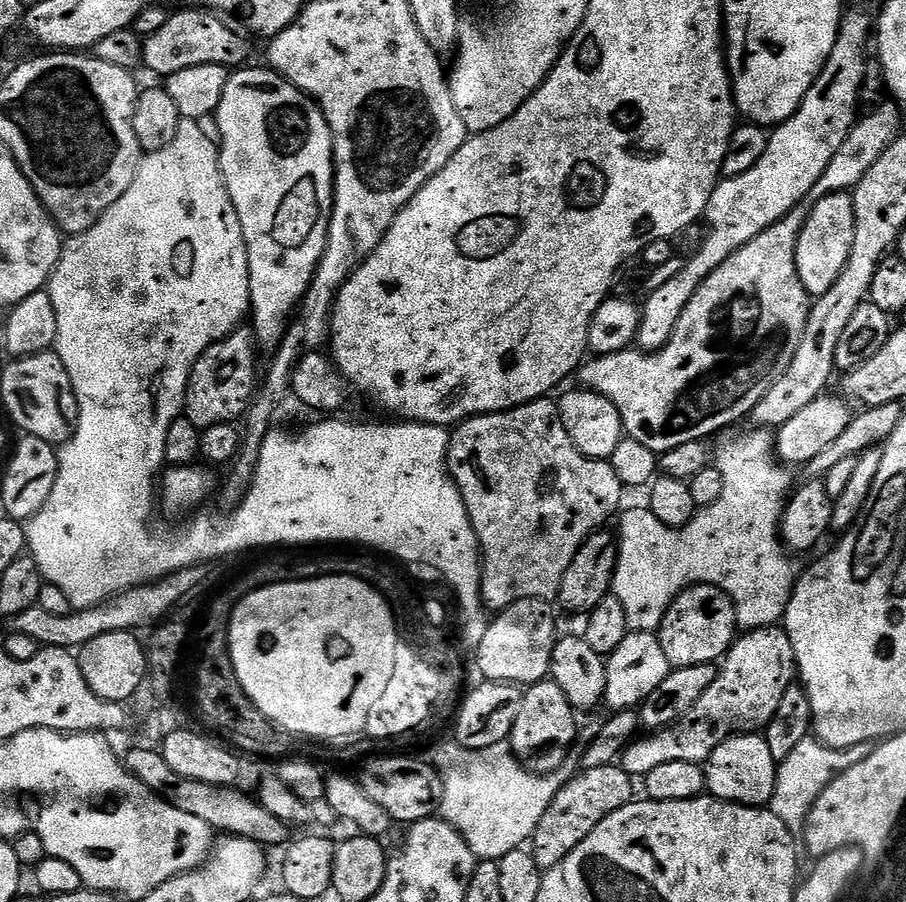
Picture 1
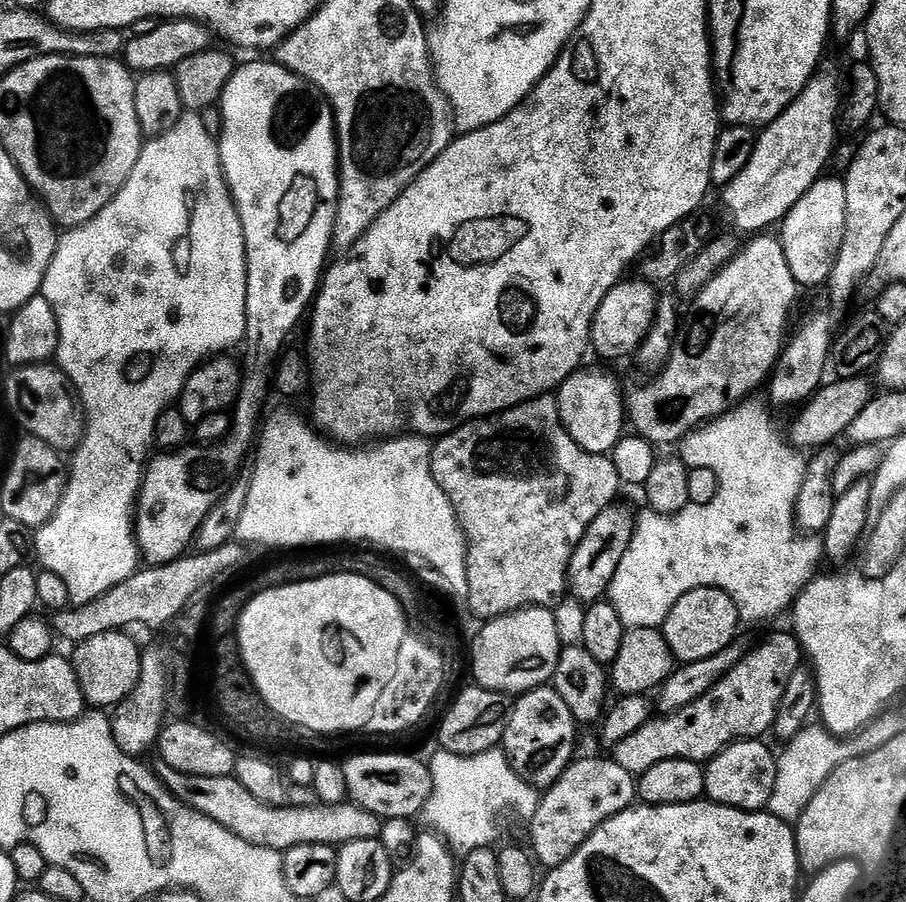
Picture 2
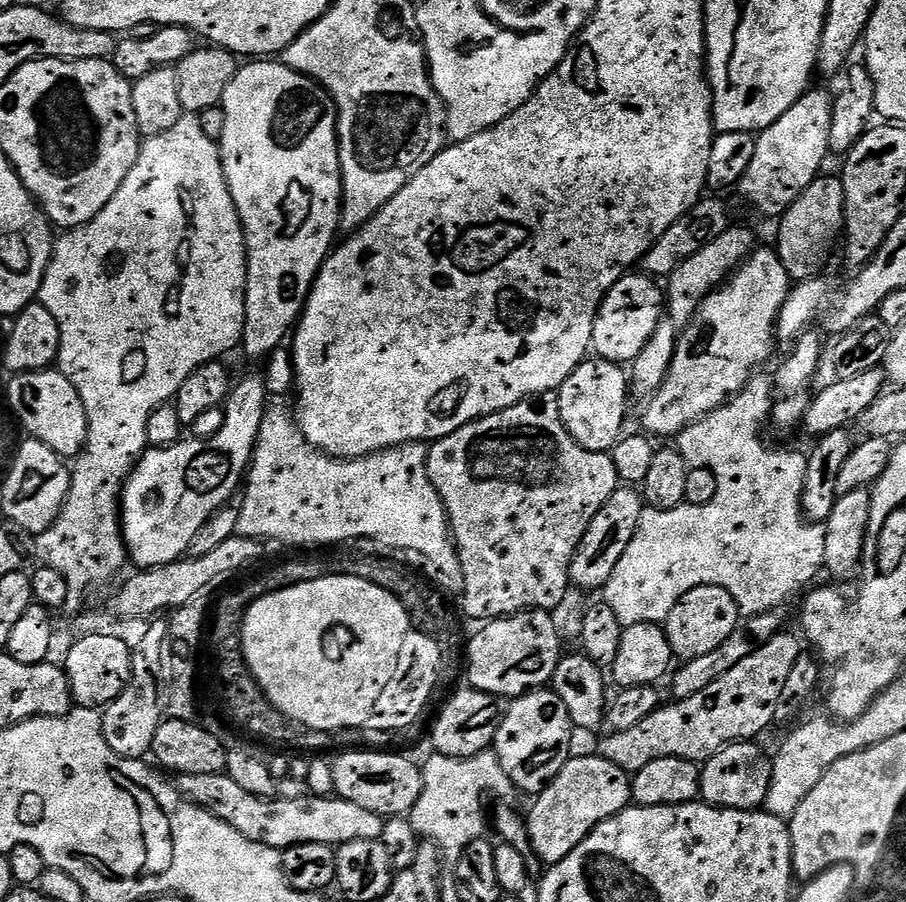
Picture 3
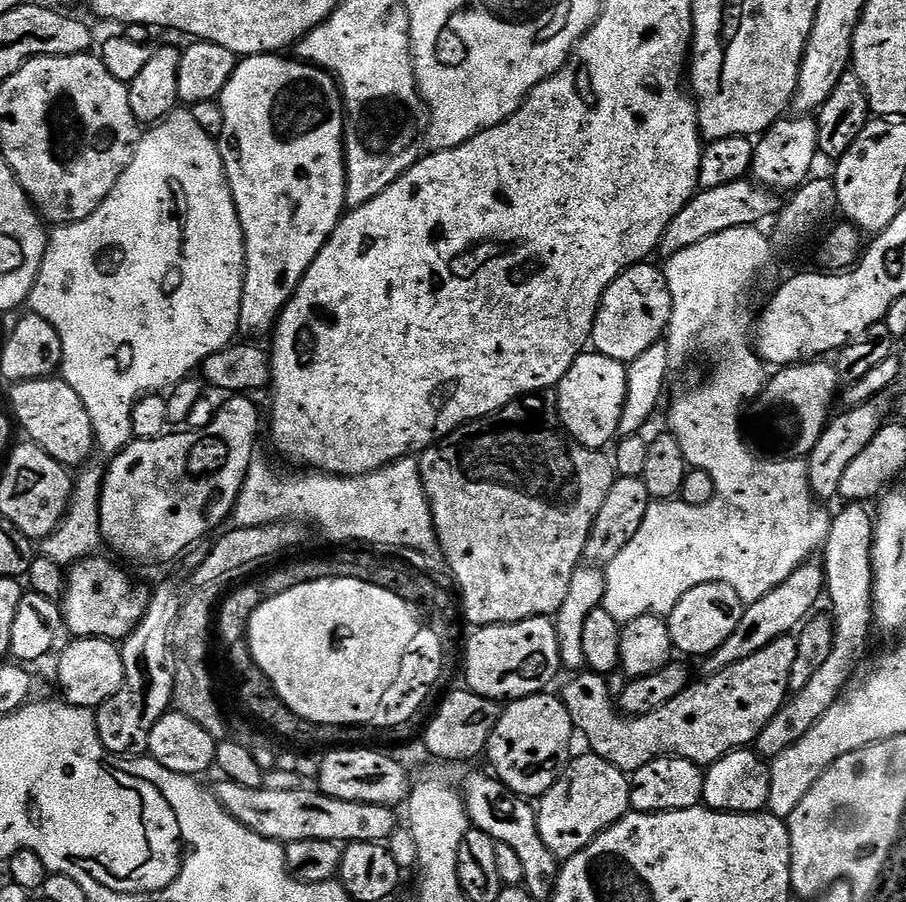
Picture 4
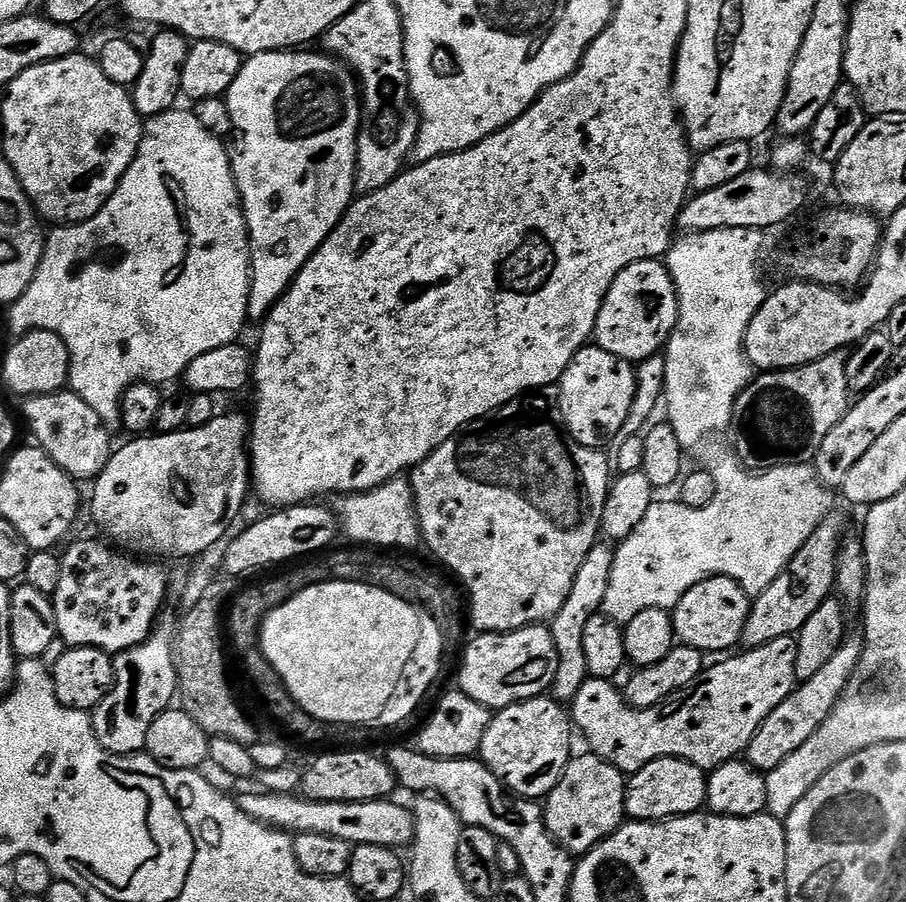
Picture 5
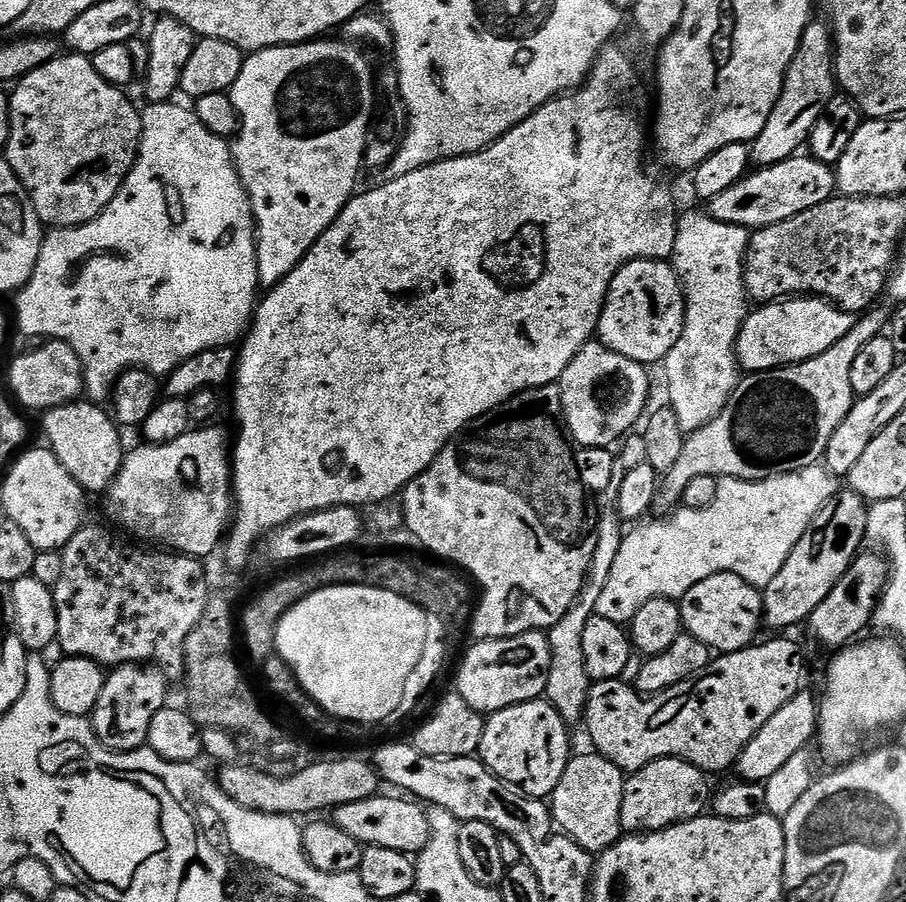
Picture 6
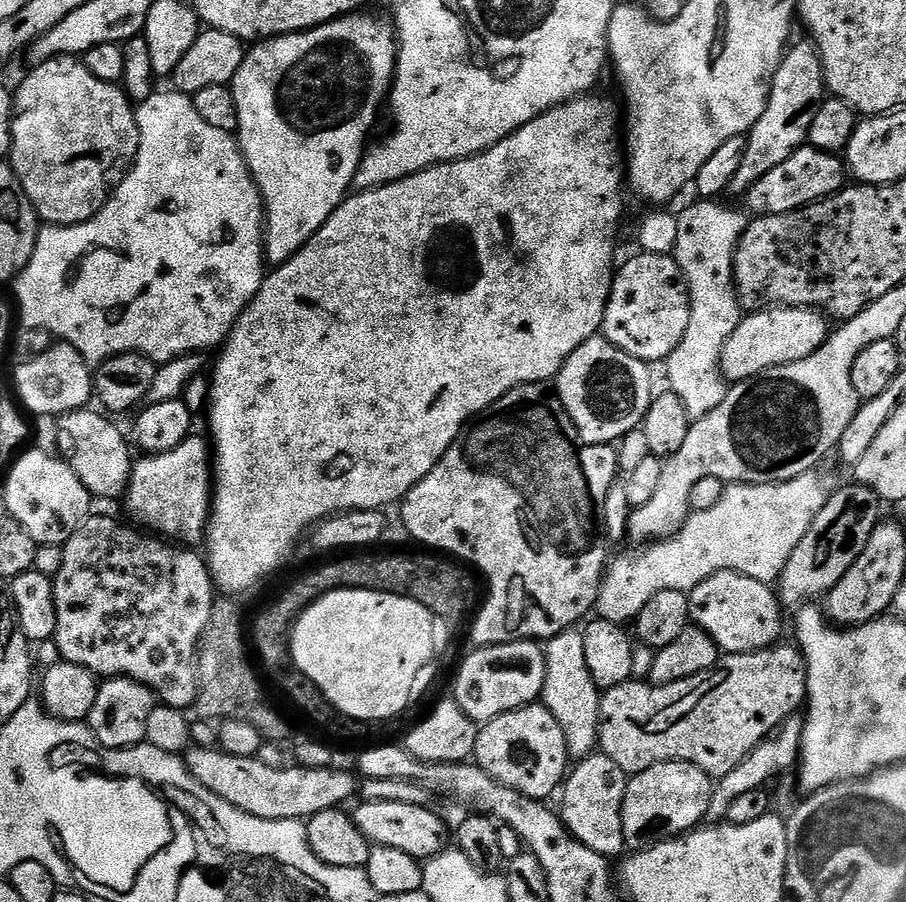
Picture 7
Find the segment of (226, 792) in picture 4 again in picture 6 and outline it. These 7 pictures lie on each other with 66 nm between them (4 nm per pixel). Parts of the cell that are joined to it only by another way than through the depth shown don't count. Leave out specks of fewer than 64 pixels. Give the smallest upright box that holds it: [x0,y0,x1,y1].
[335,794,430,854]

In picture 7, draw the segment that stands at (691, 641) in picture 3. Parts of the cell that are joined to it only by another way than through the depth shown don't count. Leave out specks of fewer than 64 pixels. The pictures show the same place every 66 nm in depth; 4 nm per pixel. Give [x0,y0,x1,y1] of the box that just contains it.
[687,572,784,653]

